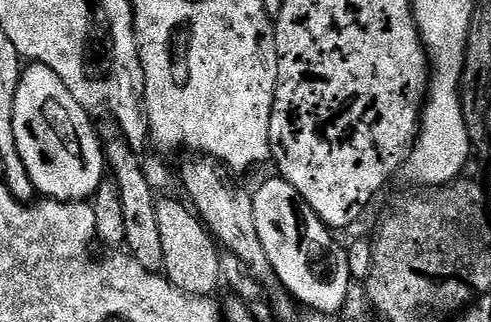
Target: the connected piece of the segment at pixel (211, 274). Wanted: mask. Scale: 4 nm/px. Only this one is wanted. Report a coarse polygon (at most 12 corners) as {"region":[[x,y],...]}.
{"region":[[158,200],[164,275],[190,296],[217,293],[219,245],[179,200]]}

